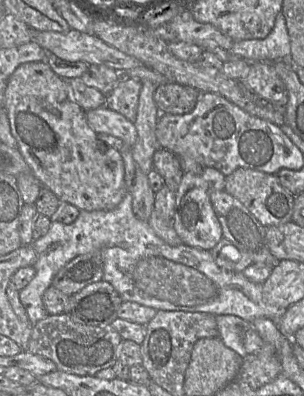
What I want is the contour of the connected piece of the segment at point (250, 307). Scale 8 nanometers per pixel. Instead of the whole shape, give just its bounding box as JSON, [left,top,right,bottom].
[19,192,286,325]

